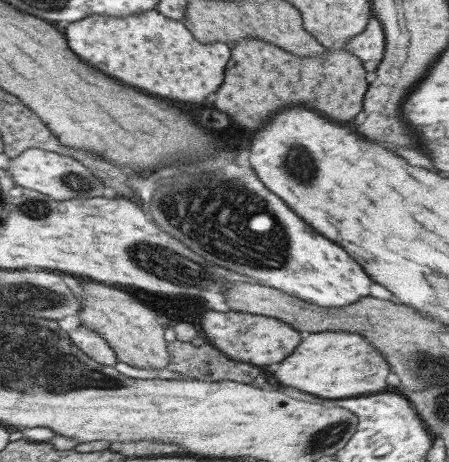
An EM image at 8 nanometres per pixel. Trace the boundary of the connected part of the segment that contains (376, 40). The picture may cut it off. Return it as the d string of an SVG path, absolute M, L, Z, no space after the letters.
M372 18L368 21L365 30L362 36L351 38L350 42L342 46L342 49L358 56L364 62L363 67L366 72L376 72L376 66L384 56L384 44L386 44L382 24L376 18Z

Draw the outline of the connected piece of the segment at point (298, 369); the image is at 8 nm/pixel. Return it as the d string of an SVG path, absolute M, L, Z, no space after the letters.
M346 332L310 334L276 370L276 378L284 386L292 386L300 392L330 400L382 392L388 386L388 374L390 366L380 356L380 352L372 348L362 336Z

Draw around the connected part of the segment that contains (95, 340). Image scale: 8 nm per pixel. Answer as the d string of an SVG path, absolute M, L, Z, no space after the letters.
M80 325L68 334L70 340L92 360L109 367L114 367L119 361L106 339L90 331L87 326Z

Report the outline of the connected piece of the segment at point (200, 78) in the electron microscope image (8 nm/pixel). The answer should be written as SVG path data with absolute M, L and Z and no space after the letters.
M157 9L147 10L142 14L130 16L90 16L80 22L74 22L66 28L66 40L74 54L78 54L82 60L92 62L96 68L100 68L104 74L110 74L130 86L142 88L150 94L184 100L184 102L202 102L208 94L216 92L224 80L224 70L230 60L230 48L222 42L218 44L200 44L192 38L190 30L185 23L179 20L170 20Z

